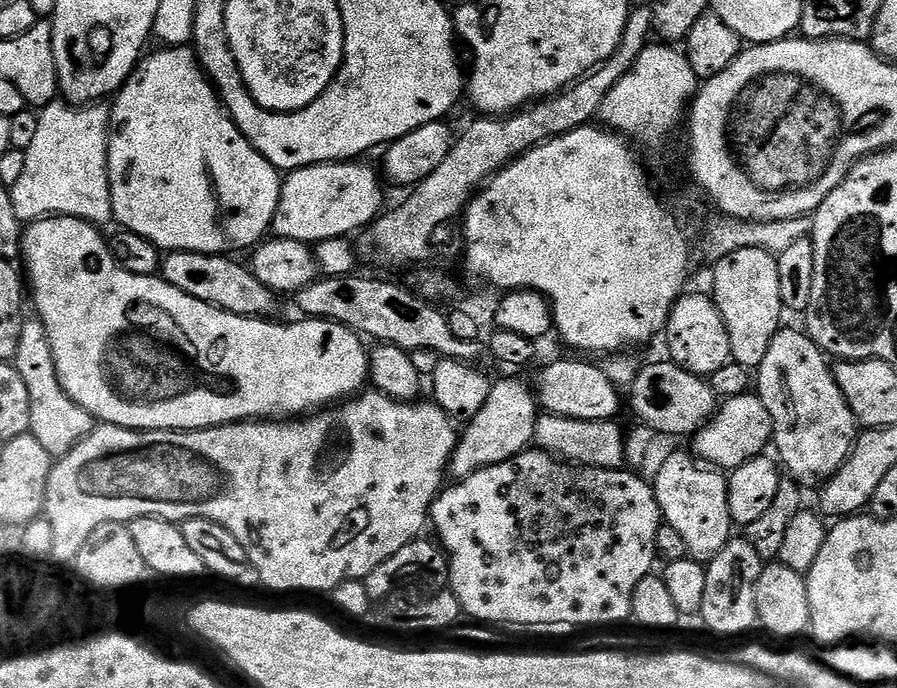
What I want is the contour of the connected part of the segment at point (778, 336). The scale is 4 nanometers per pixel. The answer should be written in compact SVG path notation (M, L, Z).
M784 326L781 327L780 331L774 334L774 342L770 342L770 350L766 350L766 358L762 358L759 369L755 373L754 384L757 389L760 387L760 389L758 389L760 400L766 406L766 410L770 410L770 418L772 419L772 438L774 441L774 449L776 448L777 452L775 452L775 455L778 457L783 471L801 486L807 486L807 484L816 484L815 486L820 486L823 485L825 480L829 480L830 477L844 465L846 458L851 454L853 446L856 445L858 425L856 423L856 415L850 410L850 406L846 402L846 398L838 386L835 371L830 367L830 364L828 368L828 363L830 363L829 357L821 352L819 346L808 337L807 331L799 331L800 332L795 332L794 329Z

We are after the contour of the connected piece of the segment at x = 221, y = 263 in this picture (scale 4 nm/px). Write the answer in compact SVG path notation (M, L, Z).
M169 252L161 259L159 275L170 286L182 290L182 294L190 294L190 298L198 298L210 306L222 309L224 312L229 312L235 316L253 318L271 317L273 315L271 312L276 308L277 293L271 292L266 286L262 286L262 282L258 282L258 278L254 278L254 274L245 265L243 268L236 260L239 259L228 254L211 256L201 252Z

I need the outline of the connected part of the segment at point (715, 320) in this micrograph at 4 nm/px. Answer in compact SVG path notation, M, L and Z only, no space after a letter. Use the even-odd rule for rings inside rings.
M689 291L676 299L676 305L668 315L668 352L671 363L696 376L711 378L724 364L732 360L730 350L730 334L726 334L726 326L722 322L722 314L716 309L711 295Z

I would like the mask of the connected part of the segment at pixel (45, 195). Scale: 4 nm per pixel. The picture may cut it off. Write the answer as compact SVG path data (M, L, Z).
M53 102L38 112L38 131L26 150L26 170L10 185L14 214L21 222L46 216L73 216L90 224L112 224L112 199L108 181L107 103L73 106Z

